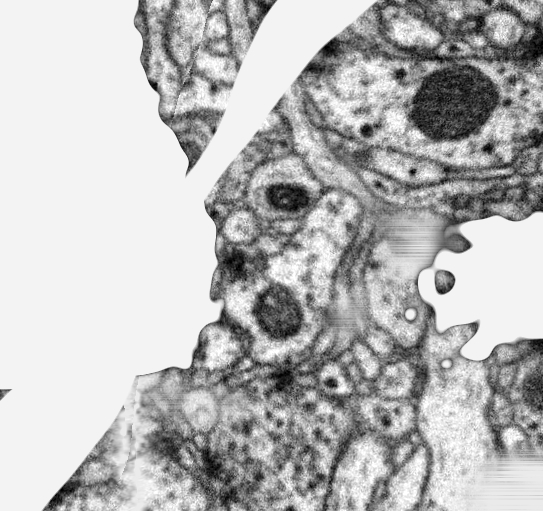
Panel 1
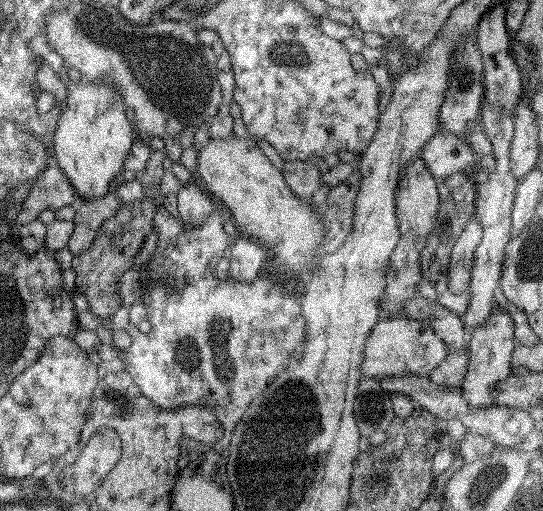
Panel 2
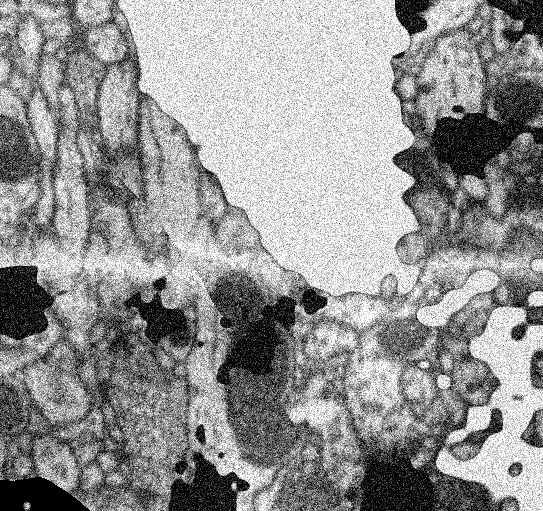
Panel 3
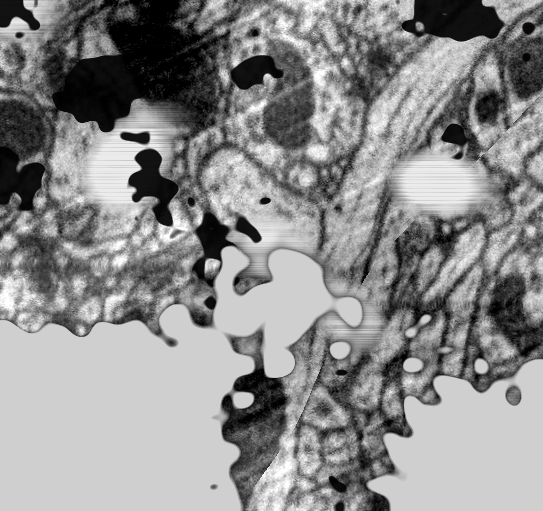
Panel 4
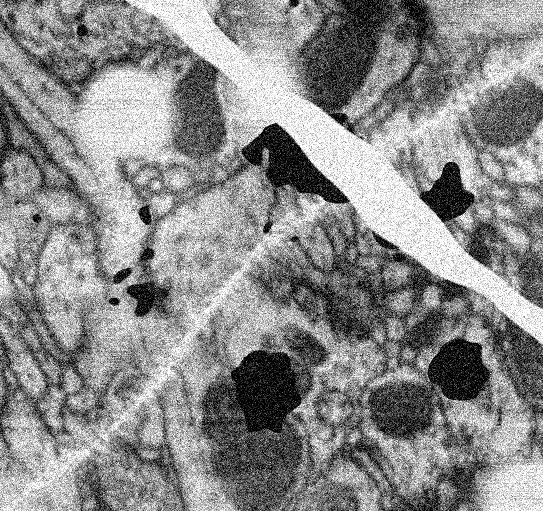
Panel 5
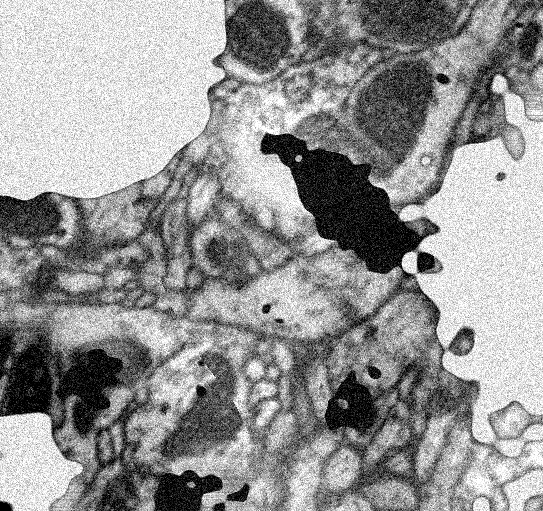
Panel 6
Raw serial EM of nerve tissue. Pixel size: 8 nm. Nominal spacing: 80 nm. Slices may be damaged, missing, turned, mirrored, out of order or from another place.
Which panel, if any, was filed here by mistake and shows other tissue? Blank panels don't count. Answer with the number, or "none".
1

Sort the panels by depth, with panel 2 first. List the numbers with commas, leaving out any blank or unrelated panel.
2, 3, 4, 5, 6

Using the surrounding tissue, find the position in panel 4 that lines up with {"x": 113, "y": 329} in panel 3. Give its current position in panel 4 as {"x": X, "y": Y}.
{"x": 376, "y": 459}

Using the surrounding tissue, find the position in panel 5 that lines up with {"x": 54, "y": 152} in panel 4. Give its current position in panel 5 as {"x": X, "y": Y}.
{"x": 469, "y": 133}

